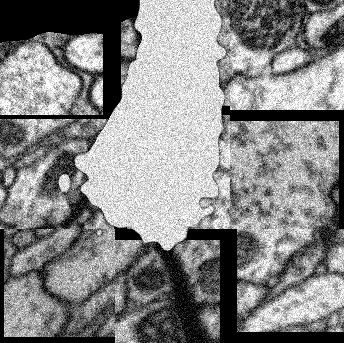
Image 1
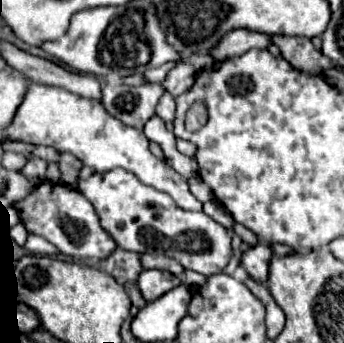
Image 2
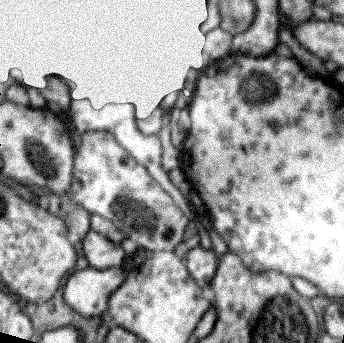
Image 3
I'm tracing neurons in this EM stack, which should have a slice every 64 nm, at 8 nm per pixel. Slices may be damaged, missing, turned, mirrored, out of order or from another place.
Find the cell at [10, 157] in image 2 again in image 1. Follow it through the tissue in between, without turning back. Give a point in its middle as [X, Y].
[25, 237]

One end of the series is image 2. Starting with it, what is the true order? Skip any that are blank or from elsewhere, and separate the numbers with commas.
2, 1, 3

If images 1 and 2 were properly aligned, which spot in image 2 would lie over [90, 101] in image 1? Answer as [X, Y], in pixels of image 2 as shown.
[130, 281]

